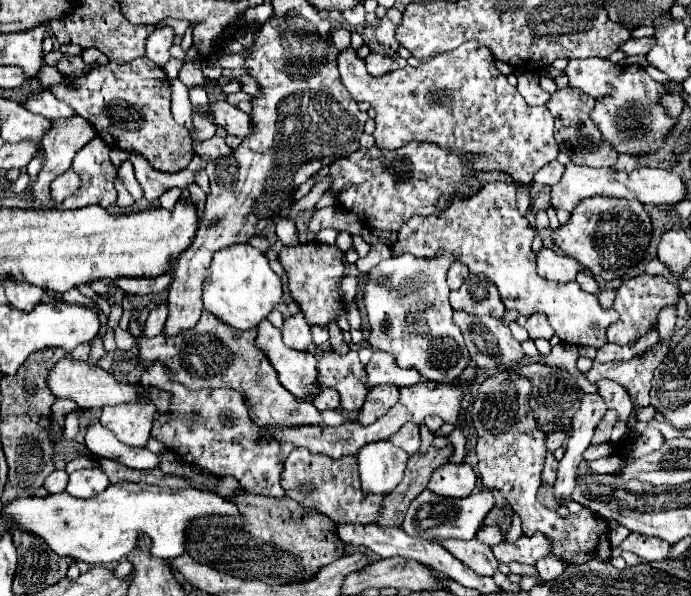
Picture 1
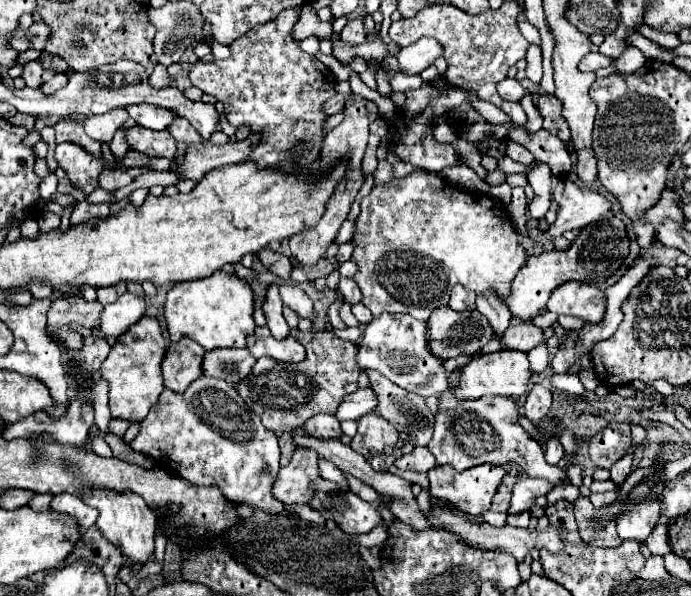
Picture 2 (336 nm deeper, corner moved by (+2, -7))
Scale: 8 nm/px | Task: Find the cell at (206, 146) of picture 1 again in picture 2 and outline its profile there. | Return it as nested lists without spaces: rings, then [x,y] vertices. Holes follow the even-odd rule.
[[[175,117],[171,127],[167,127],[167,131],[177,139],[177,141],[185,141],[185,143],[201,143],[199,133],[191,127],[191,123],[185,117]]]

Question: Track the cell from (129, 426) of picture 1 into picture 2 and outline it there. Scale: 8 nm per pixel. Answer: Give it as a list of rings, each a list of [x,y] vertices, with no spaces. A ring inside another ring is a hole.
[[[143,317],[135,327],[117,337],[117,343],[111,347],[109,357],[101,365],[101,375],[109,385],[109,409],[113,417],[129,419],[131,423],[145,419],[165,389],[161,377],[161,361],[165,351],[165,337],[155,317]]]

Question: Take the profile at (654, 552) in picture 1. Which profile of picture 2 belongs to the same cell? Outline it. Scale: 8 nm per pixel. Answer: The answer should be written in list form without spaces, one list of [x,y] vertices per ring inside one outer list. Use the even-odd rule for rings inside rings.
[[[659,519],[657,521],[657,525],[655,525],[655,529],[653,529],[653,533],[647,537],[647,541],[645,541],[645,545],[649,547],[649,551],[653,553],[653,555],[667,555],[667,553],[671,553],[671,547],[669,547],[669,543],[667,543],[667,523],[669,523],[669,519]]]

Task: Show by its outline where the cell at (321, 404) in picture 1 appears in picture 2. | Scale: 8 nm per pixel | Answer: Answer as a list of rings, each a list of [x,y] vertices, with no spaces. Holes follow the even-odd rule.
[[[315,415],[303,425],[303,431],[315,439],[341,439],[339,421],[333,415]]]

